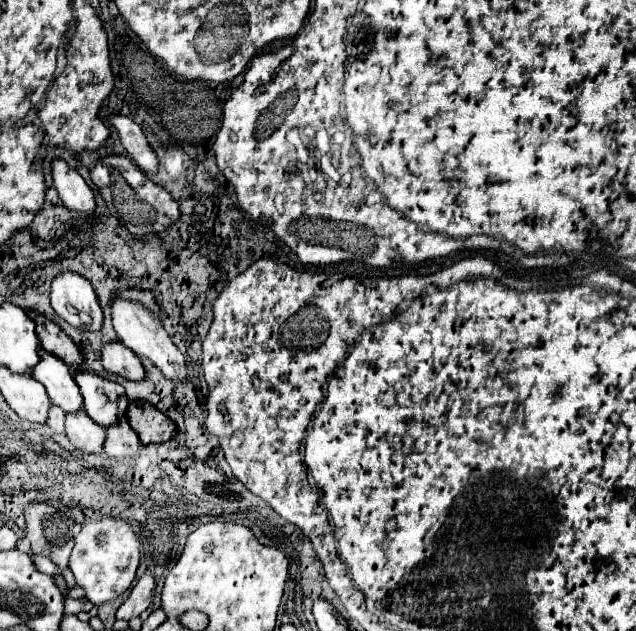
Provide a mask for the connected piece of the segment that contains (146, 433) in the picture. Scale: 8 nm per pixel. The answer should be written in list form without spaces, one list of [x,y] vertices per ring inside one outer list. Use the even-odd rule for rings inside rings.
[[[130,402],[126,418],[142,444],[160,444],[176,436],[176,426],[158,408],[144,402]]]

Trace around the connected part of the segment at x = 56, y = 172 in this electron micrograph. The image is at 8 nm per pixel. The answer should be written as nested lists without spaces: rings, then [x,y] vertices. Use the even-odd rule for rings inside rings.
[[[62,158],[52,160],[52,180],[54,188],[58,190],[60,200],[68,210],[92,214],[96,208],[92,188],[84,182],[84,178],[72,170]]]

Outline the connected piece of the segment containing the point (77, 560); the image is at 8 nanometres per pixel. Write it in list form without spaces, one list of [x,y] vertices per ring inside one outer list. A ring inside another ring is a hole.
[[[102,518],[88,520],[74,538],[74,548],[70,554],[70,570],[76,576],[76,582],[86,590],[86,598],[92,604],[102,604],[124,594],[138,570],[140,562],[140,542],[134,528],[120,518]]]

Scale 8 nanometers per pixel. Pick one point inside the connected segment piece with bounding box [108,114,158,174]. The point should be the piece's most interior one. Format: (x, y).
(131, 135)

